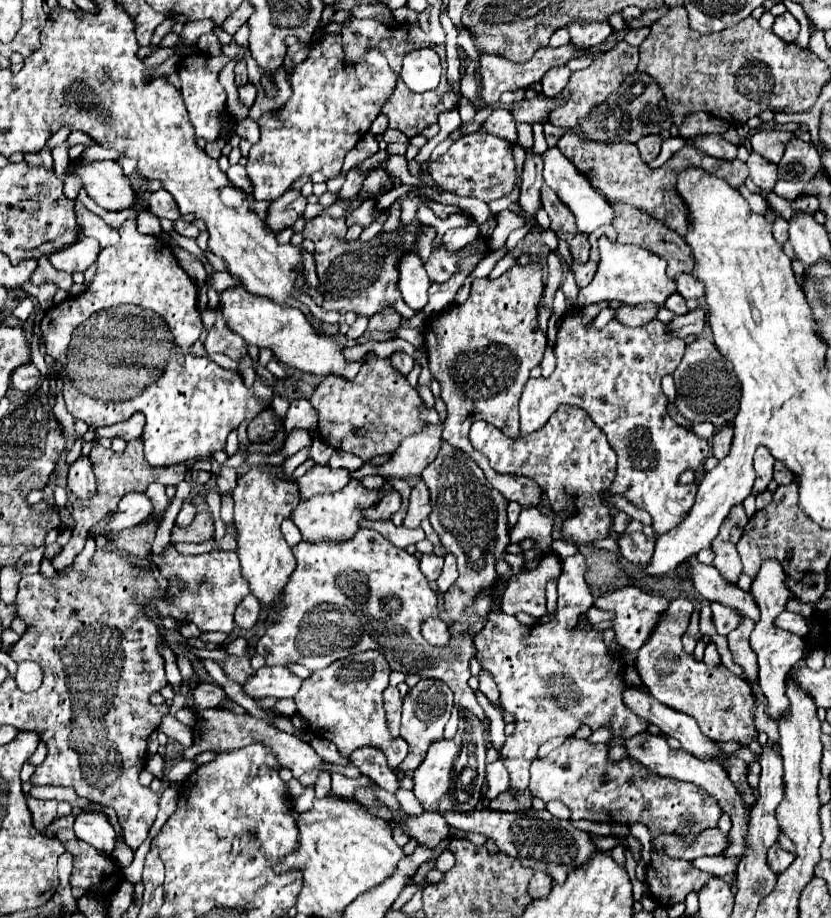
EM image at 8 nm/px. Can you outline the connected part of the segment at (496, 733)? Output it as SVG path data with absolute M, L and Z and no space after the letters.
M476 691L476 697L478 697L478 703L484 711L484 715L490 719L490 749L488 749L488 755L486 755L486 763L494 763L498 761L500 757L500 749L504 747L504 741L506 741L506 735L504 735L504 717L500 711L496 711L496 707L486 699L486 695L482 691Z

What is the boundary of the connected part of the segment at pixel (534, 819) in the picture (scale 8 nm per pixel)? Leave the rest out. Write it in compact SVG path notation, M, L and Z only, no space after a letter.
M472 809L468 813L452 813L446 811L446 823L456 831L476 831L484 833L490 839L494 839L506 855L518 859L524 867L530 867L534 871L548 873L554 881L564 883L568 877L568 871L584 865L592 853L596 853L594 843L590 841L588 833L572 827L570 821L562 821L548 811L494 811L494 809Z

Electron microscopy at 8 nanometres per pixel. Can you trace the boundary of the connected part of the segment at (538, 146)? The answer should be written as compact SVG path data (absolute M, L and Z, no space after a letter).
M533 123L532 131L534 138L533 152L542 154L549 148L543 133L543 125L541 123Z

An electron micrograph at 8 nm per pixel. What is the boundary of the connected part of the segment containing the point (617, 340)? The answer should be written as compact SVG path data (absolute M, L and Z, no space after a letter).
M570 311L562 317L558 339L554 345L554 353L558 359L554 373L548 379L528 379L520 399L520 437L542 428L556 411L556 405L574 405L584 409L596 423L596 427L606 433L608 443L618 457L618 471L610 493L624 495L636 507L648 511L652 515L652 529L656 535L672 531L686 519L696 501L698 485L696 481L682 485L678 483L678 475L686 469L698 469L708 457L708 441L696 437L692 431L672 421L666 409L668 399L660 387L662 377L674 373L680 365L684 349L686 345L682 339L668 339L668 335L664 335L664 323L660 321L650 321L640 327L624 327L622 323L610 321L602 331L596 331L594 327L584 329L580 313Z

